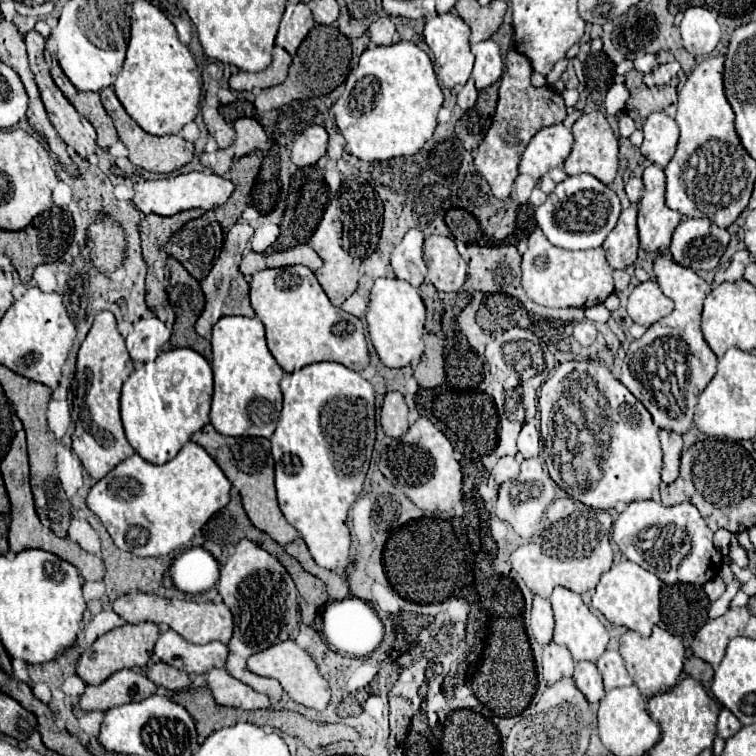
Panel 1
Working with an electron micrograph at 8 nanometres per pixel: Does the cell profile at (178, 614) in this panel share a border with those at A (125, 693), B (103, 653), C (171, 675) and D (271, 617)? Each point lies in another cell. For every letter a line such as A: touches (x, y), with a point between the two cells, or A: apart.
A: apart
B: touches (143, 621)
C: apart
D: touches (232, 618)

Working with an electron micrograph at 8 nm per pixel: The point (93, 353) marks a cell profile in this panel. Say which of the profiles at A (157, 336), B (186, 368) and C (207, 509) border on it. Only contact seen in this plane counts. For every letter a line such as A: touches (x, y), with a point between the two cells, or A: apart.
A: touches (128, 351)
B: touches (120, 412)
C: touches (115, 466)

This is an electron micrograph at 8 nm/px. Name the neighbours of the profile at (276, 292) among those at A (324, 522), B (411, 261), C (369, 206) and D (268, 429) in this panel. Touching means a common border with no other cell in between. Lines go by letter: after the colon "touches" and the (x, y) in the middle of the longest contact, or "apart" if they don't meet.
A: touches (325, 361)
B: apart
C: touches (325, 292)
D: touches (267, 344)

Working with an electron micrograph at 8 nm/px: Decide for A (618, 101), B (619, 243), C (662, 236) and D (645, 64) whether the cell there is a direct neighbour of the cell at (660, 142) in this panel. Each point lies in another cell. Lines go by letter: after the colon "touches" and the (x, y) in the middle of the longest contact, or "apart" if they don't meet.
A: apart
B: apart
C: touches (658, 165)
D: apart

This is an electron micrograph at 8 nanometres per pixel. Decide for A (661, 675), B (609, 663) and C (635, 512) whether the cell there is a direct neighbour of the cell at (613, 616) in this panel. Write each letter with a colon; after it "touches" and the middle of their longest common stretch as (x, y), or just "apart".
A: touches (649, 634)
B: apart
C: touches (646, 569)

